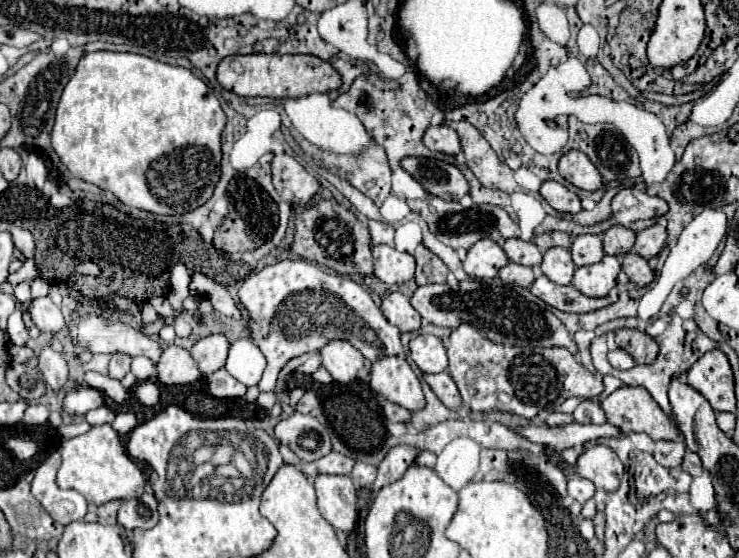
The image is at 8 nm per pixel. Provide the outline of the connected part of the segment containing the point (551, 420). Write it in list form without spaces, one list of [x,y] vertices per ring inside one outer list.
[[[553,412],[547,416],[545,420],[549,426],[561,426],[561,424],[573,424],[573,416],[571,414],[563,414],[563,412]]]

